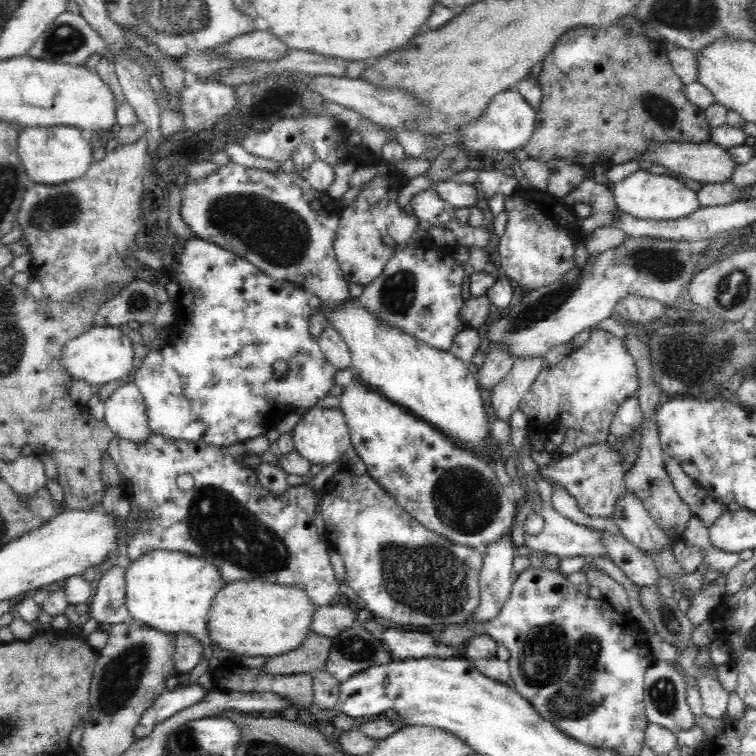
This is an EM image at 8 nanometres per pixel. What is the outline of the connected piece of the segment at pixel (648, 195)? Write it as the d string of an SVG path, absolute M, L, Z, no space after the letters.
M633 169L623 180L614 184L612 194L620 212L637 220L676 220L688 217L699 209L695 187L672 175L656 175L642 169Z

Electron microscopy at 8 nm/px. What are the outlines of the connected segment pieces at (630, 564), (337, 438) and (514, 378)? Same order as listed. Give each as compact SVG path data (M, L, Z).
M604 531L603 543L615 566L624 571L634 585L654 588L660 584L661 575L657 572L653 558L634 547L622 534L613 536Z
M316 405L298 419L292 431L294 450L312 464L328 465L338 461L351 447L350 435L344 413L340 409L322 408Z
M532 358L526 362L514 362L510 372L492 390L490 402L496 419L510 424L512 414L519 409L519 402L530 390L540 372L543 358Z

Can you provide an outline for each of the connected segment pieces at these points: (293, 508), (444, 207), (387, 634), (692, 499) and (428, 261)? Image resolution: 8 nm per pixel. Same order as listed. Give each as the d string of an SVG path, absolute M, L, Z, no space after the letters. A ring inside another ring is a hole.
M150 435L143 443L136 445L128 439L115 436L109 444L107 452L112 457L112 460L117 464L118 470L126 485L129 485L132 498L134 502L130 501L130 514L126 518L124 526L126 527L126 556L131 562L139 560L142 555L152 552L152 550L168 550L169 552L185 552L185 554L194 555L195 558L203 558L207 560L219 570L221 578L223 578L223 585L235 581L252 582L252 580L261 580L261 582L270 582L271 584L281 584L281 586L297 586L301 590L307 592L311 604L314 608L321 606L334 605L341 601L339 582L335 581L334 570L330 564L328 556L327 545L324 544L320 537L318 537L317 526L315 525L316 504L315 491L309 489L306 484L300 486L293 486L286 490L283 495L278 495L278 498L267 491L256 479L256 473L249 467L246 467L242 462L238 461L236 457L232 457L228 453L227 447L216 446L203 440L196 442L188 442L181 439L164 438L162 435ZM182 474L190 474L194 480L194 485L188 489L183 490L178 487L176 480Z
M435 187L420 191L411 200L414 215L421 221L434 227L447 228L454 220L457 208L442 200Z
M388 625L381 636L380 643L390 653L392 660L406 660L406 658L422 658L424 656L450 658L459 655L459 648L436 645L432 633L420 633Z
M666 455L662 459L664 459L664 469L672 479L677 493L686 504L689 504L693 514L704 523L704 526L710 528L722 514L722 505L716 503L712 497L708 497L708 492L684 473L676 459Z
M424 242L420 248L396 251L378 278L363 287L356 299L357 304L377 316L377 320L411 334L432 348L448 351L454 336L466 329L458 312L464 306L462 284L469 272L454 262L452 254L436 254L432 246L432 242Z

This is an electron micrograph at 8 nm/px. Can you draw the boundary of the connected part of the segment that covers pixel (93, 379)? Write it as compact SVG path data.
M92 326L62 346L63 354L57 361L58 367L64 369L73 381L86 381L90 386L100 387L128 374L134 358L132 345L132 341L122 334L119 327Z

